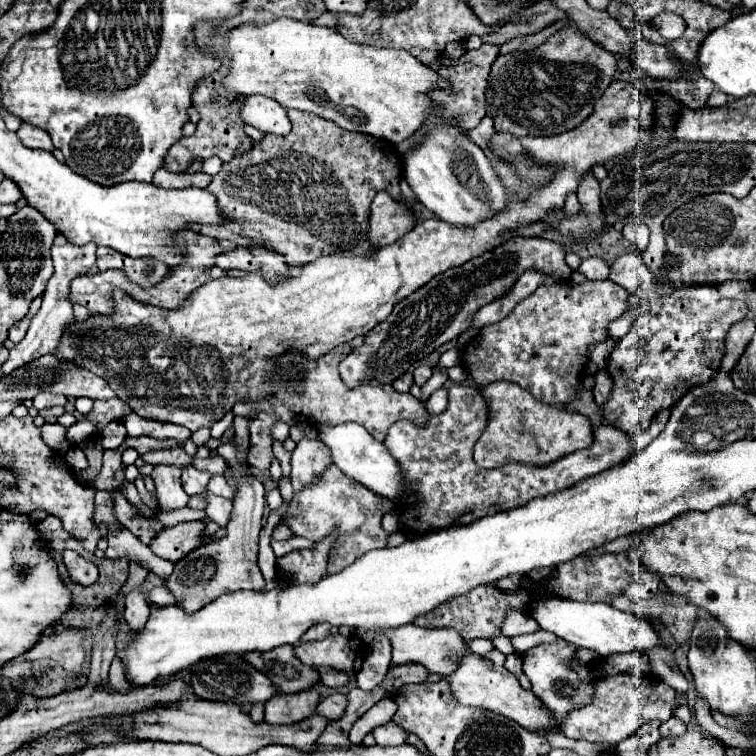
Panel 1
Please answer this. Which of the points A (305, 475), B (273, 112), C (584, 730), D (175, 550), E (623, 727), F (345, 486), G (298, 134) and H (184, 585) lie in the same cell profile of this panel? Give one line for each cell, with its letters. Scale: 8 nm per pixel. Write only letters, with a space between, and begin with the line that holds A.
A
B
C E
D
F
G
H

